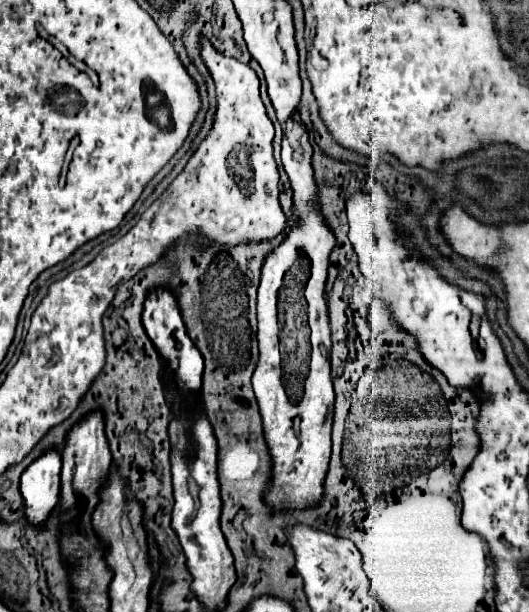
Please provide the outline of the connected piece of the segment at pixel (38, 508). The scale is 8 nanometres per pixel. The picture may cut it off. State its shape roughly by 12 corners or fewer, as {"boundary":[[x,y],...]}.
{"boundary":[[60,453],[22,475],[30,525],[42,529],[60,499]]}

